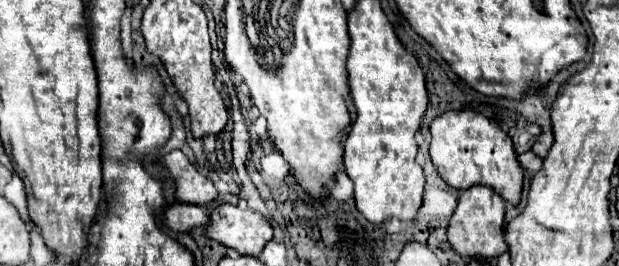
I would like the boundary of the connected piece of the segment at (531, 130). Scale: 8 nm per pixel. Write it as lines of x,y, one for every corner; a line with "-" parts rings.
526,124
524,128
510,128
510,138
514,140
514,146
516,146
516,152
520,154
520,152
526,152
526,150
530,150
530,146
532,146
532,142
538,138
538,134
540,134
540,128
536,126
536,124

